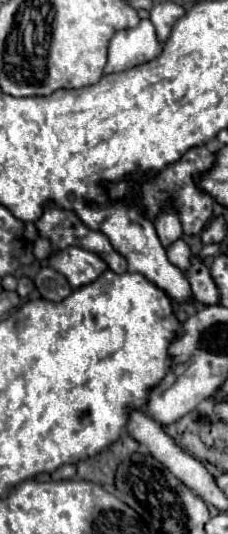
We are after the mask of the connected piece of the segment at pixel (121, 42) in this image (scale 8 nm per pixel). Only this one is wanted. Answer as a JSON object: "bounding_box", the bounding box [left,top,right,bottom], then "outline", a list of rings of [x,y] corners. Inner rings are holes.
{"bounding_box":[105,20,161,74],"outline":[[[141,20],[139,26],[121,30],[111,38],[105,74],[123,72],[137,64],[145,64],[157,58],[159,52],[161,52],[161,44],[157,42],[151,20]]]}

